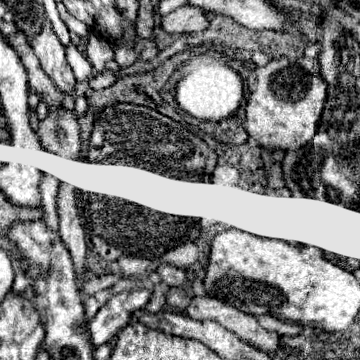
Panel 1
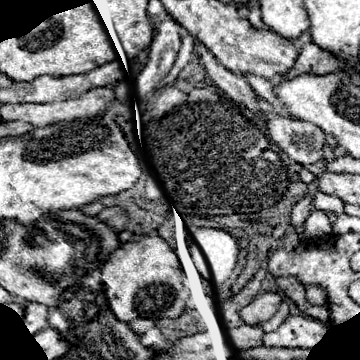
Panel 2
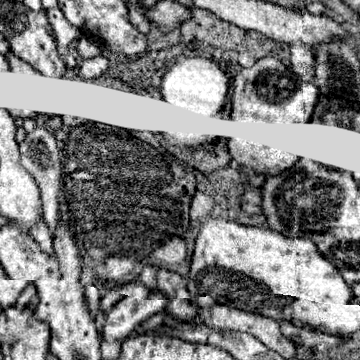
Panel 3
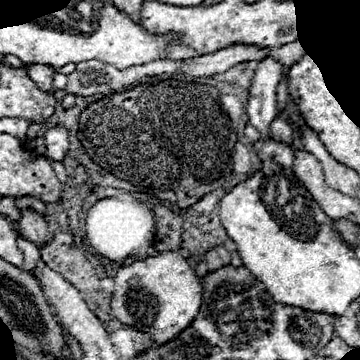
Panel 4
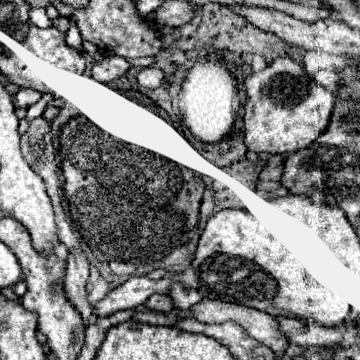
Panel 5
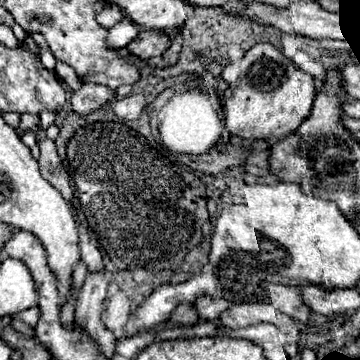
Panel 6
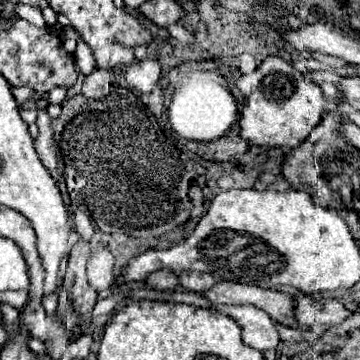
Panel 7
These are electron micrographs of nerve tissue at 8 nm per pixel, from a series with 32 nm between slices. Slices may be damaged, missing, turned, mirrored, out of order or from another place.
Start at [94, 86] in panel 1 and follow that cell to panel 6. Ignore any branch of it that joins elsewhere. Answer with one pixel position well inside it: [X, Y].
[91, 98]

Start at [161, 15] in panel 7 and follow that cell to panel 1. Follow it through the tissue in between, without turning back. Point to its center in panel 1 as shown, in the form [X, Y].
[181, 20]

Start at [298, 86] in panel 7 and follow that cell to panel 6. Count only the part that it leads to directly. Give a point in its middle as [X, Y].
[267, 97]

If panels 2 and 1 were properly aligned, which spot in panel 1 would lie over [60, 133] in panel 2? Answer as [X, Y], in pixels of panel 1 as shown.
[244, 301]

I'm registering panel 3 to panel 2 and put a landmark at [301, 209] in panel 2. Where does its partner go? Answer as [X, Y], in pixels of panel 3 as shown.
[92, 71]

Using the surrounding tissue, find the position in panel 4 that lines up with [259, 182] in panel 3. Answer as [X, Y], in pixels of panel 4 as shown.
[204, 270]

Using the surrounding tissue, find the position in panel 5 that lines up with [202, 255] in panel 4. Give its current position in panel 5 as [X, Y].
[259, 170]

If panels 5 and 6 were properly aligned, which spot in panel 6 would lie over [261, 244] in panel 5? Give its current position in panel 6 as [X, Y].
[268, 215]

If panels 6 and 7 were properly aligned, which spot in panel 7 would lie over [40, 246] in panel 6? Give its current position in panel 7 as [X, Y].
[31, 229]

